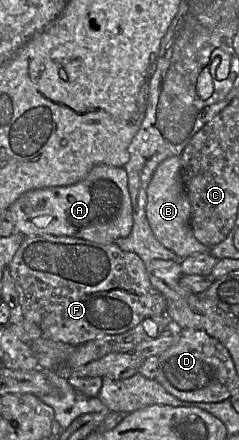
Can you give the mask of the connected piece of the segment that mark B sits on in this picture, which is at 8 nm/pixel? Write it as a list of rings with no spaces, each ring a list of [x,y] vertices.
[[[181,155],[167,158],[156,168],[148,186],[146,213],[156,238],[181,258],[210,252],[211,248],[200,243],[191,229],[191,204],[181,179]]]

